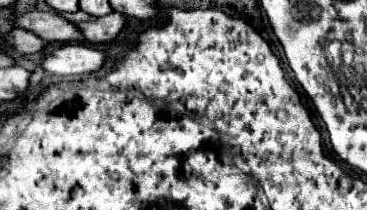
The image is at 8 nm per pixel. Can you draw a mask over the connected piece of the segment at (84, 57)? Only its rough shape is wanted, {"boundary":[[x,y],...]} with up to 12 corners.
{"boundary":[[78,43],[42,59],[46,73],[70,77],[96,73],[106,57]]}

